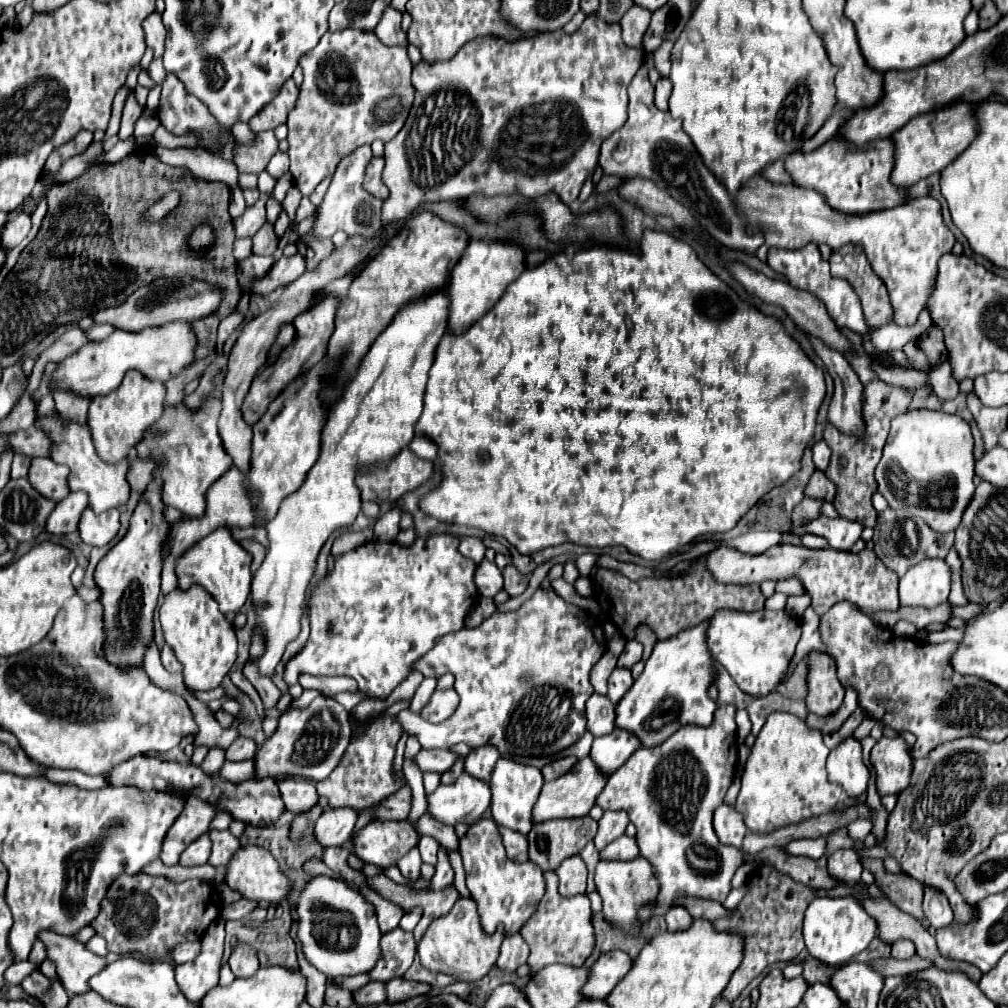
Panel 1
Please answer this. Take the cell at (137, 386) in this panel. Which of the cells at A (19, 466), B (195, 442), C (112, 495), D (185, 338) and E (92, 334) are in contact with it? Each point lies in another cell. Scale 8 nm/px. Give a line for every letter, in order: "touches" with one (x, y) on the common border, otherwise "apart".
A: apart
B: touches (149, 428)
C: touches (98, 453)
D: touches (124, 377)
E: apart

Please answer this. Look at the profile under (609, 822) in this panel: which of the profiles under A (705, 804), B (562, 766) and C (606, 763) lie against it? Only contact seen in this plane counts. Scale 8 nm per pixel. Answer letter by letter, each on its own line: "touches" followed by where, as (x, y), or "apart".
A: touches (620, 809)
B: apart
C: apart

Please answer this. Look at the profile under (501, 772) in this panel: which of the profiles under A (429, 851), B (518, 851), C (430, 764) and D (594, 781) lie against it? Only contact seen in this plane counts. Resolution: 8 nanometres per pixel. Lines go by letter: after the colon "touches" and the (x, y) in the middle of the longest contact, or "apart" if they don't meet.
A: apart
B: touches (512, 830)
C: apart
D: touches (536, 802)

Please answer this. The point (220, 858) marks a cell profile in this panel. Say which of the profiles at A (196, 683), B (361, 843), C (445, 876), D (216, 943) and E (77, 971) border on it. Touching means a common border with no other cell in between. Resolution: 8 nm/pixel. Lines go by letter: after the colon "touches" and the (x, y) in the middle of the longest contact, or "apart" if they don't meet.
A: apart
B: apart
C: apart
D: apart
E: apart

